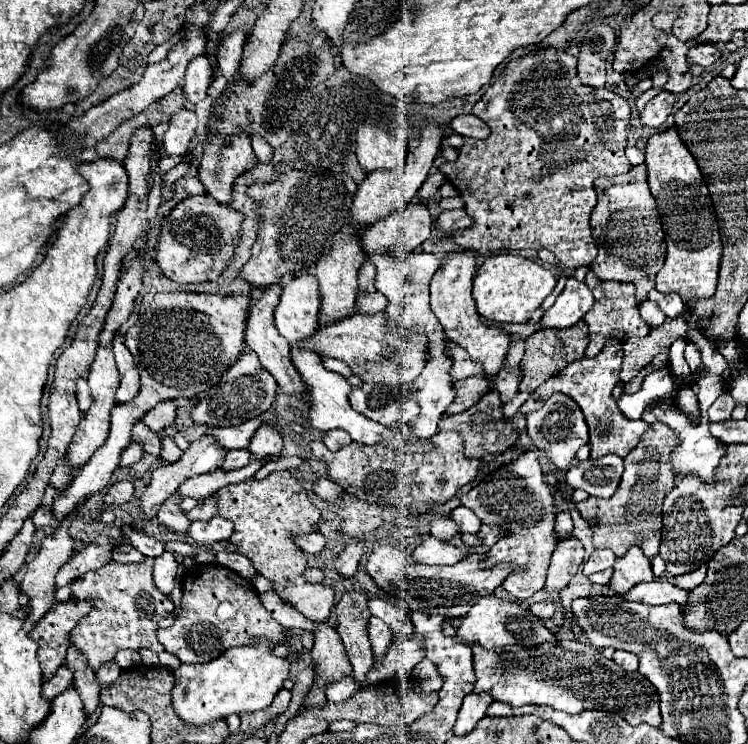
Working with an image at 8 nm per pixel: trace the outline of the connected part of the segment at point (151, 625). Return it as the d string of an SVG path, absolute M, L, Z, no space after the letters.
M146 558L140 564L118 564L112 560L94 574L84 574L84 580L74 580L72 586L74 600L94 600L90 614L84 616L70 634L70 644L78 646L80 652L86 654L86 660L94 670L104 662L114 660L114 654L120 648L148 648L157 654L165 650L156 638L156 628L158 620L172 614L174 604L152 580L152 558Z

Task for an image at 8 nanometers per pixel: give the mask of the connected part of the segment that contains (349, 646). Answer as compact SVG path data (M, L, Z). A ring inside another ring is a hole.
M344 592L336 604L338 634L346 646L348 660L354 670L354 680L366 686L366 672L374 666L372 646L368 640L368 596L362 592Z

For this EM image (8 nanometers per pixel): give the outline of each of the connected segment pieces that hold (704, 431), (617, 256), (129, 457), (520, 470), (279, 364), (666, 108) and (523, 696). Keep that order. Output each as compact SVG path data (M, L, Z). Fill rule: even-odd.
M648 406L644 410L642 418L650 420L650 422L666 422L672 430L678 432L682 444L676 446L676 450L672 452L672 460L670 462L672 462L672 466L676 468L676 472L680 476L686 476L686 474L698 474L700 478L714 476L714 472L716 472L716 468L718 468L724 452L726 452L726 446L718 438L714 438L710 434L708 422L700 422L698 426L692 426L690 420L688 420L688 416L682 414L682 412L676 412L674 406Z
M646 164L634 166L630 172L614 178L596 180L598 204L592 212L592 236L598 240L598 258L590 266L600 280L626 280L636 286L636 300L644 302L654 288L654 278L660 272L666 256L664 230L656 200L648 188Z
M130 444L130 448L126 448L126 452L122 454L122 464L120 466L132 466L134 462L138 462L144 454L144 448L140 444Z
M524 452L516 462L492 472L468 494L464 494L460 502L466 508L470 508L484 524L502 526L508 532L508 536L504 540L498 540L482 560L482 566L492 566L498 562L514 562L520 568L524 568L524 572L512 572L504 580L502 588L508 590L518 602L528 600L538 590L542 590L550 554L556 546L554 538L556 514L554 514L554 498L548 484L544 482L544 474L536 452Z
M264 290L262 296L254 302L254 306L250 308L250 316L248 316L248 324L246 324L246 346L252 348L258 354L258 360L262 364L262 368L266 368L278 382L280 390L288 396L300 394L304 396L308 392L308 386L304 384L302 376L298 374L298 370L292 364L290 358L290 344L286 344L286 338L280 336L280 332L274 326L274 308L278 306L278 294L274 290Z
M662 90L640 112L642 124L648 128L660 128L666 122L666 118L672 114L672 106L674 106L674 94Z
M554 640L550 644L542 644L538 648L524 648L524 646L506 646L486 650L478 644L472 646L474 652L474 670L476 670L476 686L474 692L486 692L494 696L494 700L510 704L510 706L524 706L524 704L546 704L556 710L568 714L580 714L584 710L604 710L622 716L630 724L650 724L660 726L660 696L658 690L646 680L640 672L626 672L614 660L602 656L602 652L594 646L582 644L578 640Z

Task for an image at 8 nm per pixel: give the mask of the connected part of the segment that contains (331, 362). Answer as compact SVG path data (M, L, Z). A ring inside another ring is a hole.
M324 358L324 368L336 374L342 374L344 378L350 376L350 366L346 366L342 360L336 360L336 358Z

